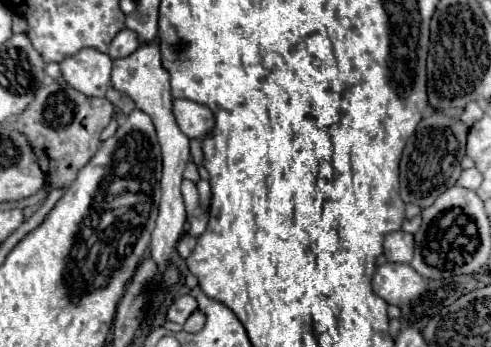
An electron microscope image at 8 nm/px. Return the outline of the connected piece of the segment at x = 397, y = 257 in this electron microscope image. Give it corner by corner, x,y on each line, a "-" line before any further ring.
392,231
384,239
384,255
388,261
410,263
414,255
414,237
404,231

